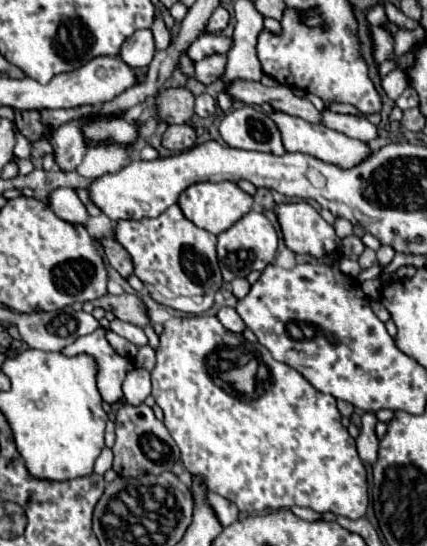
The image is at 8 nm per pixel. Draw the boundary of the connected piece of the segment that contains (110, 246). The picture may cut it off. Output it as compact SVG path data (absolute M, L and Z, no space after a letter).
M104 237L102 243L104 243L104 253L106 253L110 265L112 265L124 279L128 279L130 275L134 275L134 263L132 263L132 259L130 259L130 253L128 253L114 237Z

